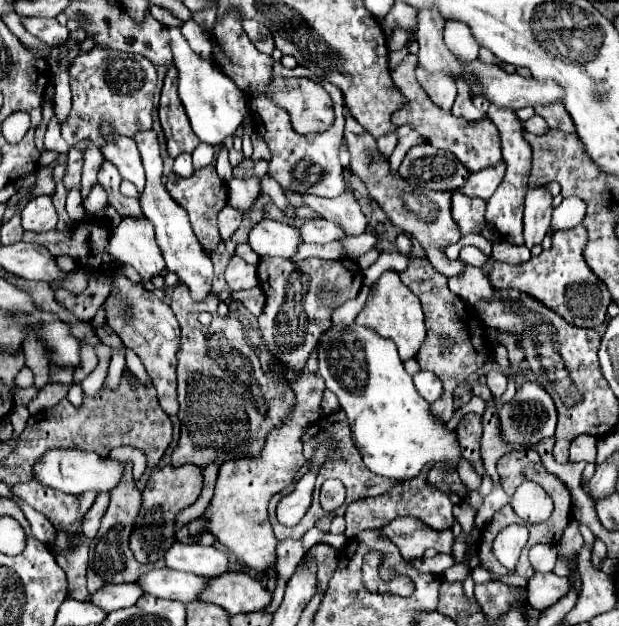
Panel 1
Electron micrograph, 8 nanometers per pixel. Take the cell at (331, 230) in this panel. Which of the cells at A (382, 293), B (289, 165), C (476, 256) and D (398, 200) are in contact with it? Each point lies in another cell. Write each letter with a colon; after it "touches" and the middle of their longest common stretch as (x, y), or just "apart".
A: apart
B: apart
C: apart
D: apart

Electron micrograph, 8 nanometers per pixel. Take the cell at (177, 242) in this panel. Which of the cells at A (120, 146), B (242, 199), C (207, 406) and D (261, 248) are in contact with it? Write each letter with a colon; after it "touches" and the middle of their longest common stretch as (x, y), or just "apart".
A: touches (141, 163)
B: apart
C: touches (190, 295)
D: apart

